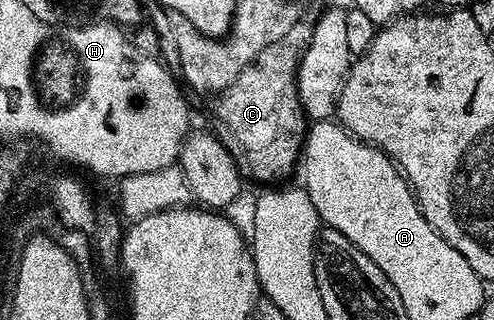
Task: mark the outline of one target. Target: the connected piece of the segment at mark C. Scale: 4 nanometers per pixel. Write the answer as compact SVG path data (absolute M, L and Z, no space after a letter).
M300 21L290 25L289 29L280 30L268 41L251 63L227 88L214 96L211 111L215 114L214 134L227 152L233 157L235 167L244 180L252 179L263 185L279 185L282 179L290 177L297 171L301 152L307 138L309 119L304 114L302 102L299 100L298 73L300 60L306 53L314 35L316 24Z

